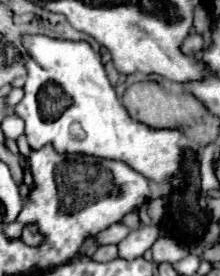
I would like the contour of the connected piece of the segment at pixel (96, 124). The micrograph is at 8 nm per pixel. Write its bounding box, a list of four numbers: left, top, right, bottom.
[16,39,184,193]

